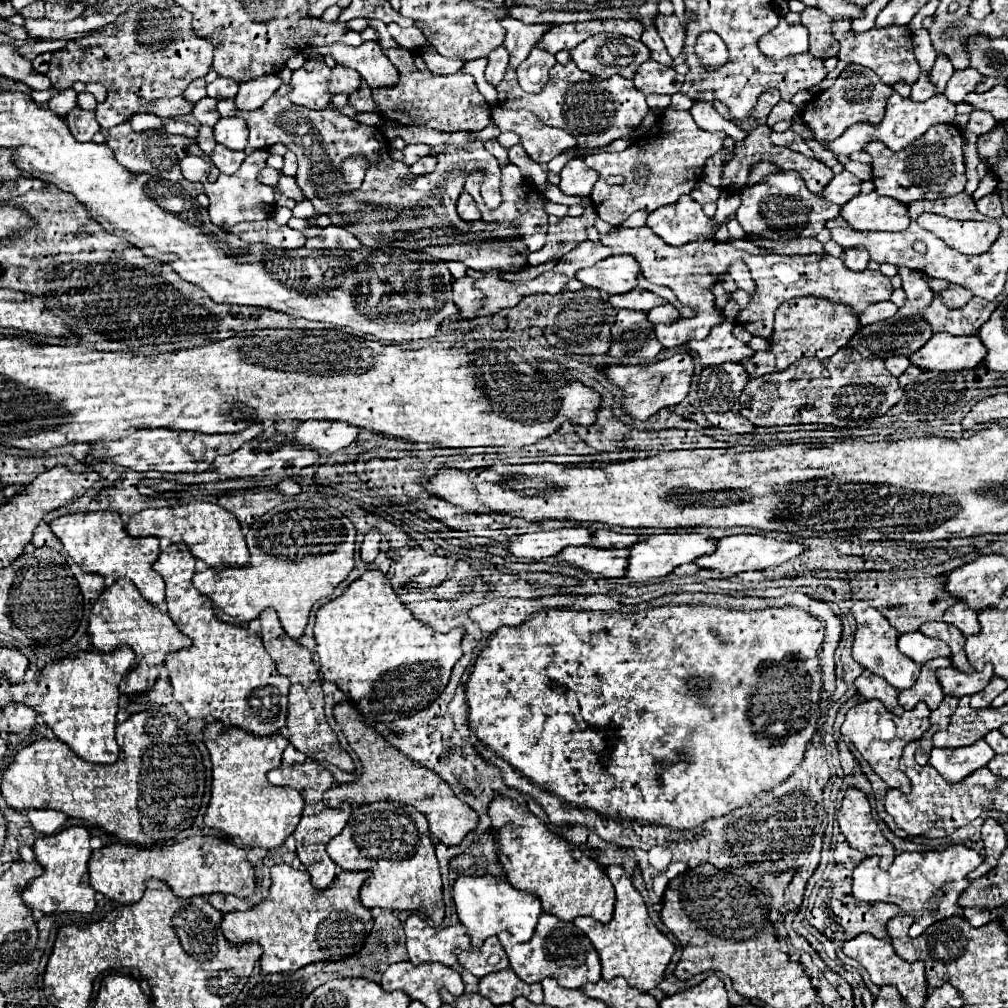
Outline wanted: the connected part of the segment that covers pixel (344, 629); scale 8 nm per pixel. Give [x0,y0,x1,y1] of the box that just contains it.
[315,571,463,723]

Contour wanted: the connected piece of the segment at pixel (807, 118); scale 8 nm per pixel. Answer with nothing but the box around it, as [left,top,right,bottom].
[801,65,893,145]

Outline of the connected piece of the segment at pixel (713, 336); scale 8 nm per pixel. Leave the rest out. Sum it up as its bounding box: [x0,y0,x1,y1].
[687,322,753,365]

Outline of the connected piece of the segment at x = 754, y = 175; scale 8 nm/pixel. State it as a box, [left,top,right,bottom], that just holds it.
[747,161,779,187]

